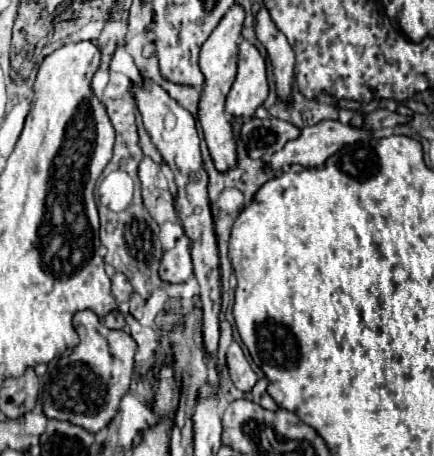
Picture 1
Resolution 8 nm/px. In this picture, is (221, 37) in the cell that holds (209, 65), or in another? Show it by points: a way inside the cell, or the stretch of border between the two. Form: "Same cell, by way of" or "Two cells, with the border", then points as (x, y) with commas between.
Same cell, by way of (215, 52)

